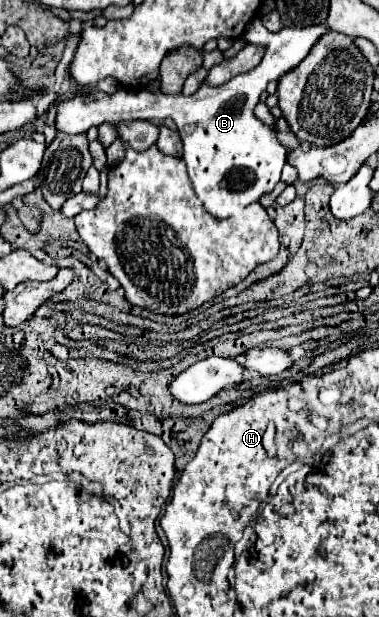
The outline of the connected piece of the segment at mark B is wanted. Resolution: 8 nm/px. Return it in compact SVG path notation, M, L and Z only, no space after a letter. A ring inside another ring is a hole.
M255 18L247 26L245 40L253 42L253 44L267 44L267 52L265 52L261 64L255 70L239 74L239 76L231 78L229 82L225 82L221 86L203 84L193 96L183 96L183 94L167 96L167 94L161 94L161 92L153 94L153 92L147 92L143 88L119 88L115 94L105 94L101 90L91 90L89 94L83 94L83 96L77 96L73 100L57 104L55 128L59 132L65 132L65 134L83 134L91 126L99 126L99 124L105 124L105 122L109 122L109 124L119 124L119 122L127 122L127 120L157 122L157 120L165 120L165 114L167 114L169 118L175 120L177 130L181 134L183 160L187 164L189 178L193 182L193 188L195 188L197 196L205 202L205 208L207 208L209 214L213 214L215 218L227 218L227 216L235 214L237 210L249 206L251 202L257 202L263 194L273 192L275 184L281 178L281 170L285 166L287 150L279 144L277 134L273 132L273 128L269 128L267 124L257 120L255 114L253 114L253 108L259 102L259 94L265 90L265 86L271 80L279 80L285 72L293 70L309 54L309 50L315 46L315 42L327 30L329 28L325 24L319 24L319 26L307 26L307 28L283 28L278 32L278 35L271 34L271 32L265 30L261 20Z

